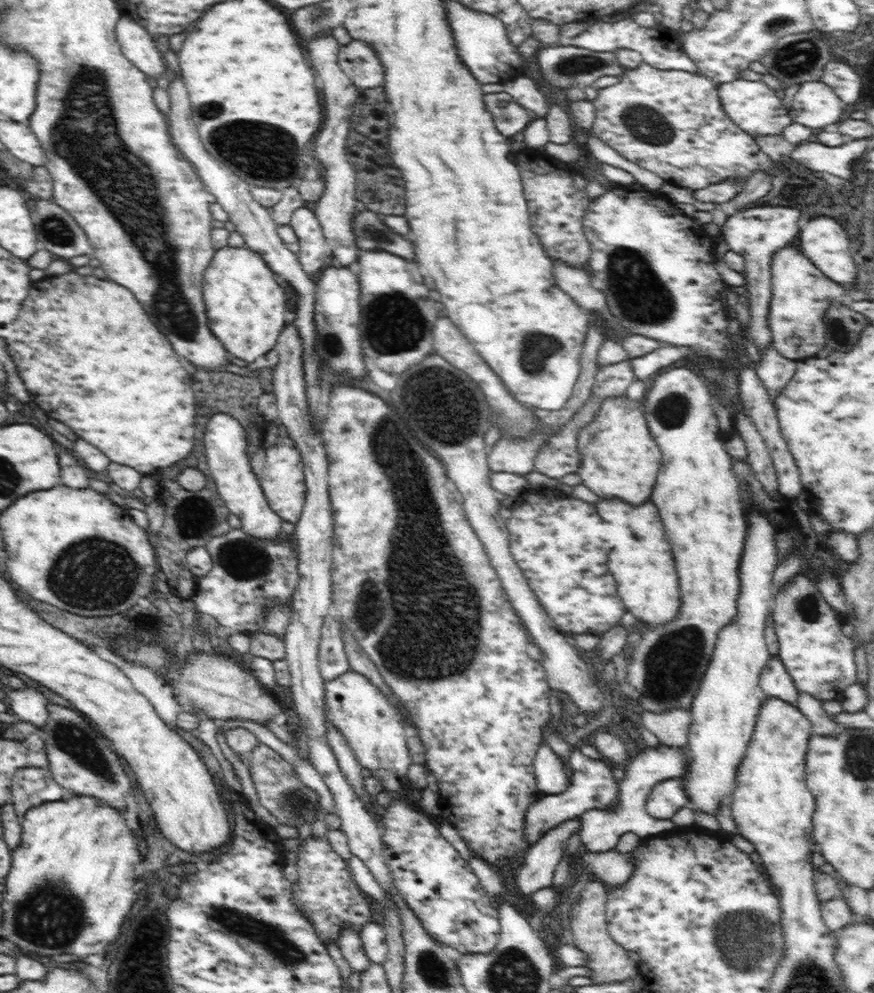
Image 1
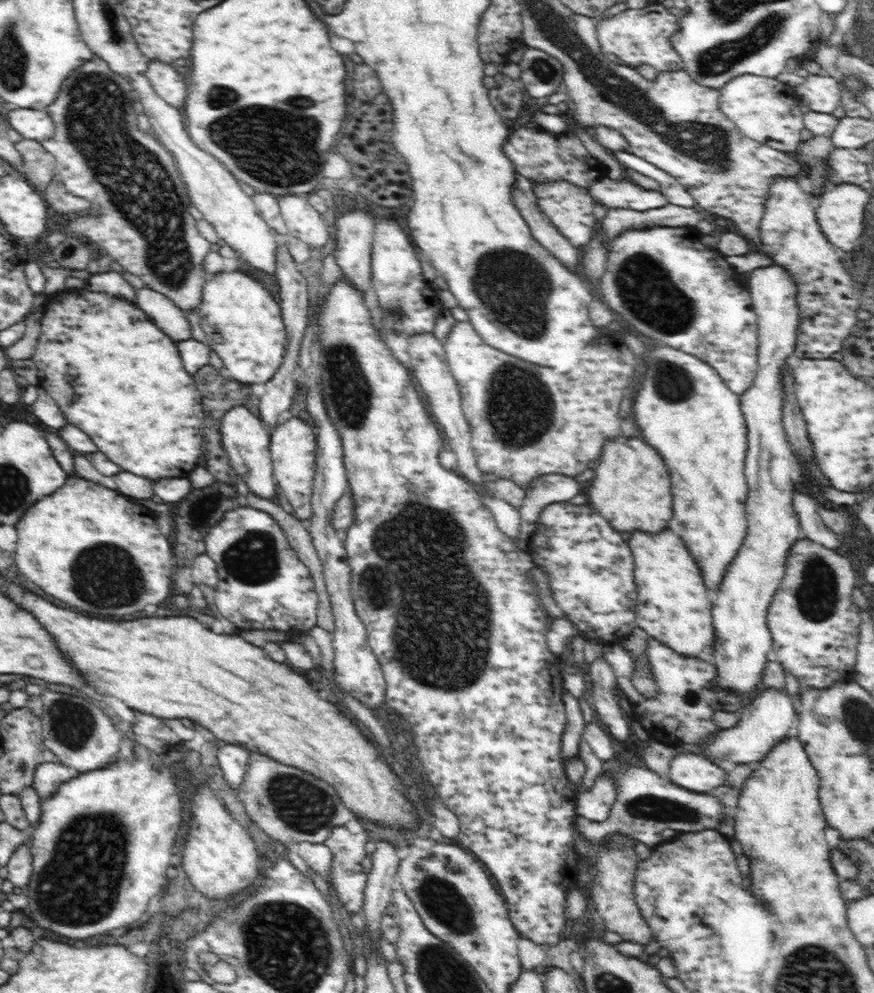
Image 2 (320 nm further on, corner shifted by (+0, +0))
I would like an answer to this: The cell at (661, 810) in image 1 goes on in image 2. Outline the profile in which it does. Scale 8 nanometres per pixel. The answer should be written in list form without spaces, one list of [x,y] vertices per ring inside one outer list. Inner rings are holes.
[[[676,754],[670,761],[670,781],[690,791],[708,793],[726,780],[729,766],[716,765],[706,755]]]

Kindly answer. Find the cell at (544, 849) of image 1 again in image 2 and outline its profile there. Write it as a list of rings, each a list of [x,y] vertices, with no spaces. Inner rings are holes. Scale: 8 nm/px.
[[[600,773],[594,781],[594,786],[576,796],[578,816],[584,816],[590,821],[603,822],[610,814],[612,804],[616,802],[616,785],[606,775]]]

